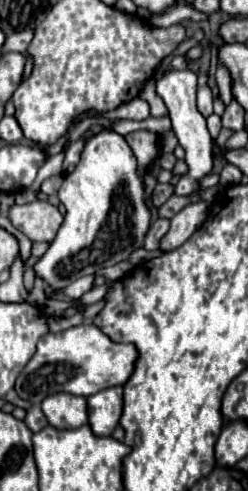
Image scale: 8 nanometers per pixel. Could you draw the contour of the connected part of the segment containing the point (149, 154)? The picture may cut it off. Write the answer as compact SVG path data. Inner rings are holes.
M142 129L142 131L128 133L124 139L130 145L130 149L138 161L138 175L144 175L148 171L148 167L154 163L154 159L158 157L160 135Z

